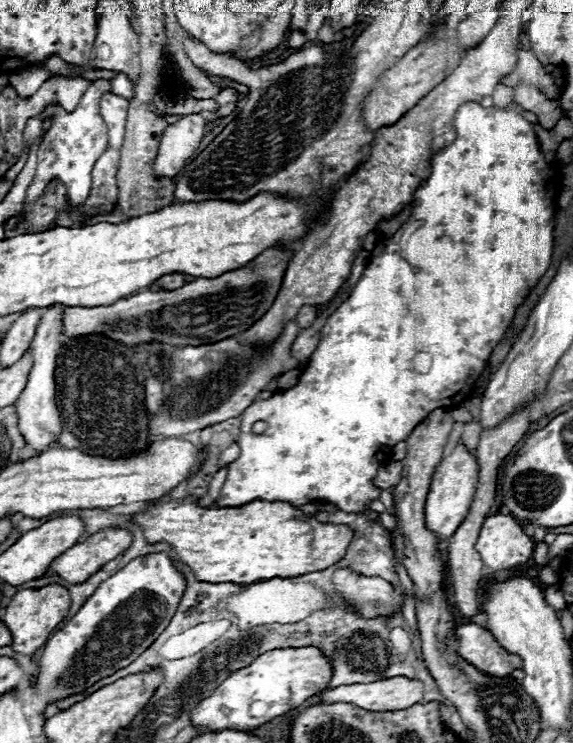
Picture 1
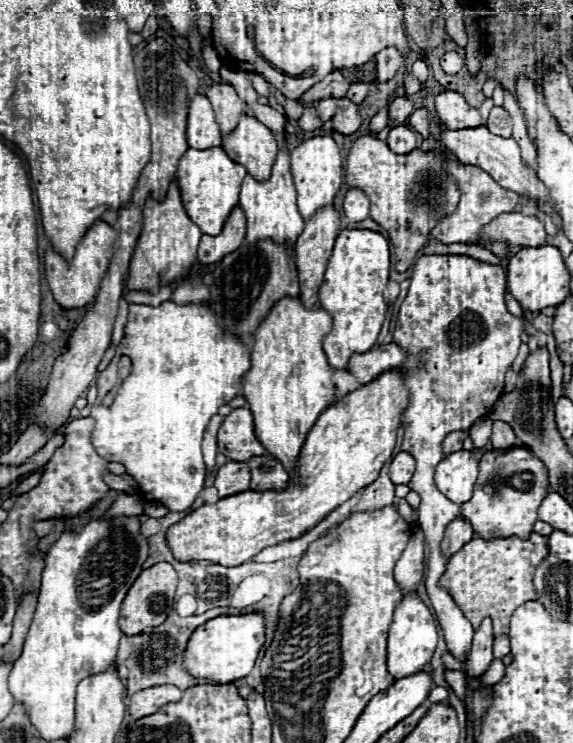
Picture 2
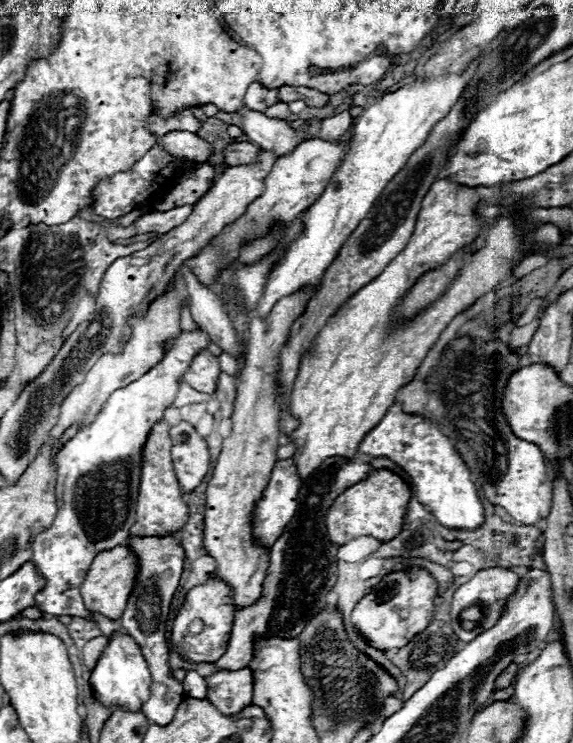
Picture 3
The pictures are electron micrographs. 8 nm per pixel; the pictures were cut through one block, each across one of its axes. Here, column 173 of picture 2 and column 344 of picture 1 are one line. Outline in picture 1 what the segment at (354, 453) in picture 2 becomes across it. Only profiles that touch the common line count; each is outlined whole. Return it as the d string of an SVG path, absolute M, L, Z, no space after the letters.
M164 496L158 504L148 506L146 510L134 514L132 522L142 528L144 540L148 544L166 542L178 554L178 562L188 566L196 580L200 582L234 582L234 584L252 584L254 580L270 580L270 578L290 578L306 572L324 570L336 564L344 554L352 540L352 530L344 524L320 524L314 516L304 514L302 510L286 504L286 502L260 502L254 500L250 504L238 508L204 508L198 502L168 502Z

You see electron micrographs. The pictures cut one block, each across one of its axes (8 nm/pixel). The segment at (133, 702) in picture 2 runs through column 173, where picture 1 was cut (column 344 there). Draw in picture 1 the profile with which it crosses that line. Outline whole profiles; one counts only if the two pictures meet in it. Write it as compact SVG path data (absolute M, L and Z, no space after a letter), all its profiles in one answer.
M394 676L368 684L326 688L316 698L318 704L348 702L370 712L392 712L418 704L422 700L422 684L406 676Z

